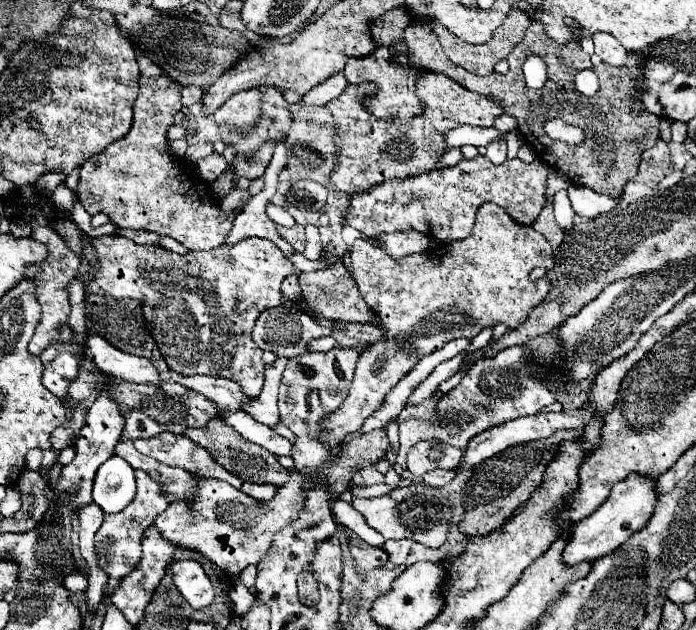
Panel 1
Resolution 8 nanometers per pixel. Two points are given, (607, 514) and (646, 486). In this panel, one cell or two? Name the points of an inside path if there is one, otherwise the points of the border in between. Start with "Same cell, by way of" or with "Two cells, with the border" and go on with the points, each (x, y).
Same cell, by way of (626, 506)

